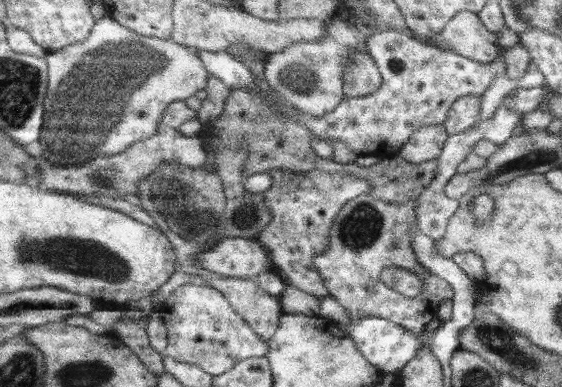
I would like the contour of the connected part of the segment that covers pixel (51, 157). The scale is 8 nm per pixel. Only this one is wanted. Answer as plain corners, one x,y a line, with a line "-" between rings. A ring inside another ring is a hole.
96,22
87,38
65,48
47,53
48,88
44,101
45,115
38,139
43,157
53,167
68,168
81,165
97,156
114,156
131,144
157,133
163,114
171,102
186,101
207,86
212,76
195,49
173,39
141,36
117,22

